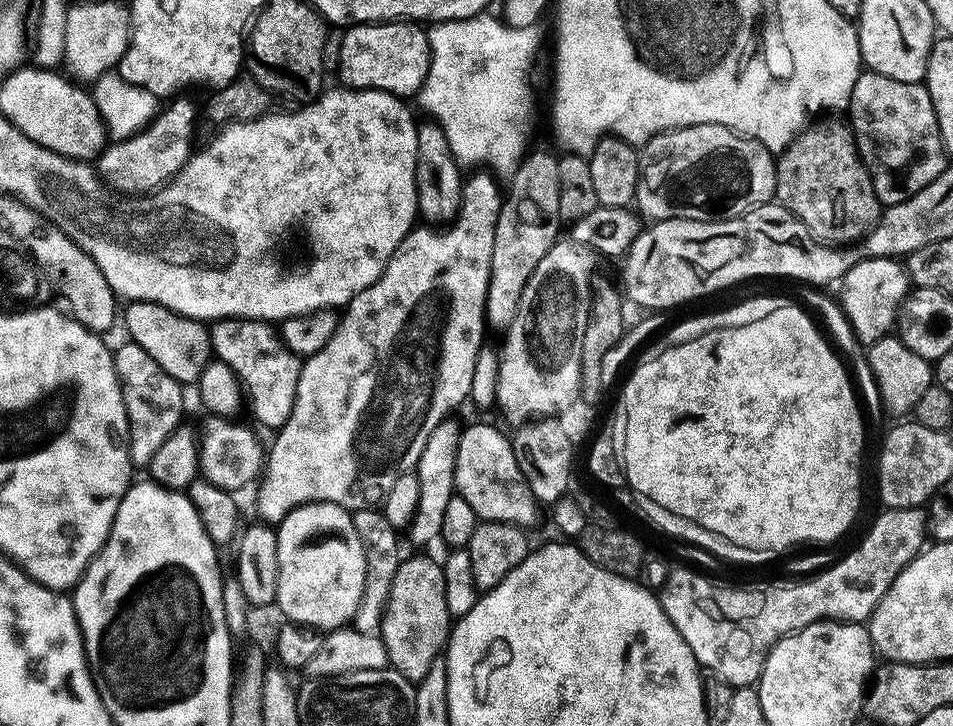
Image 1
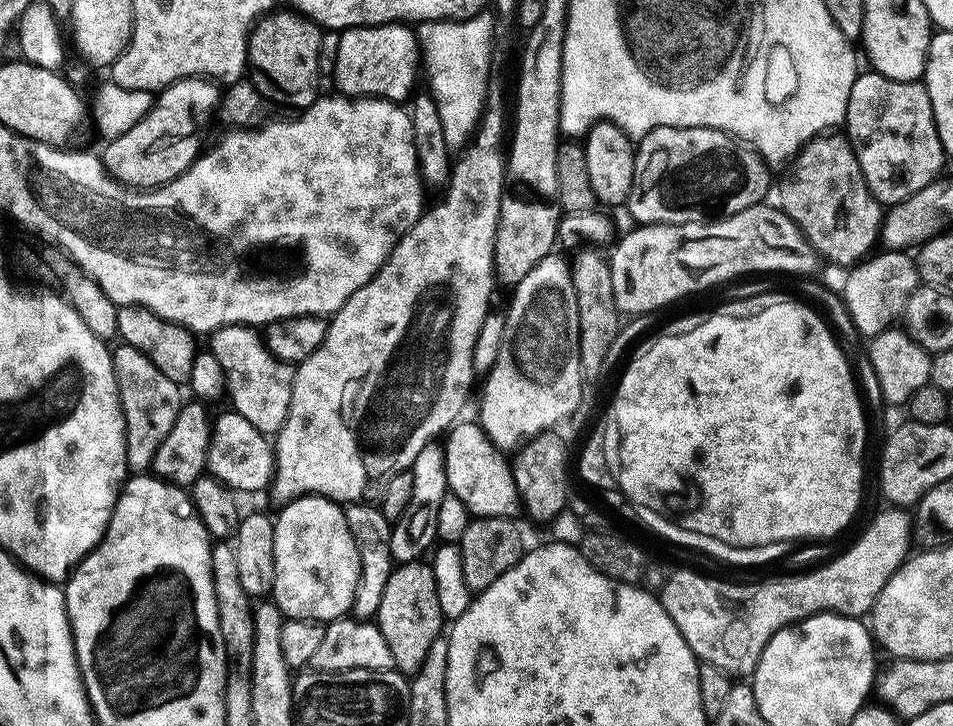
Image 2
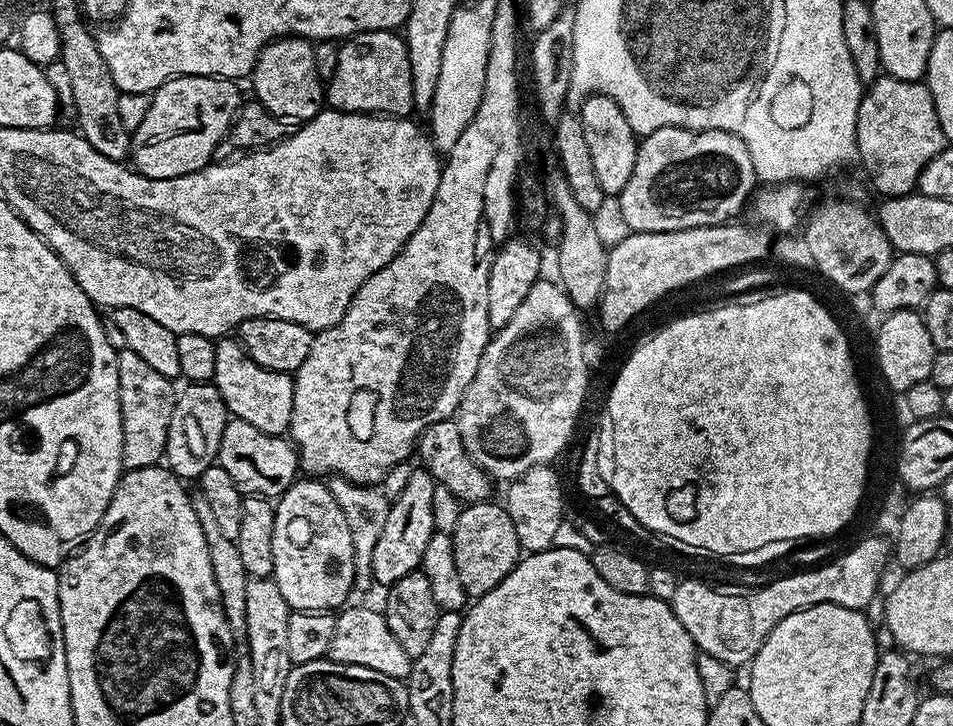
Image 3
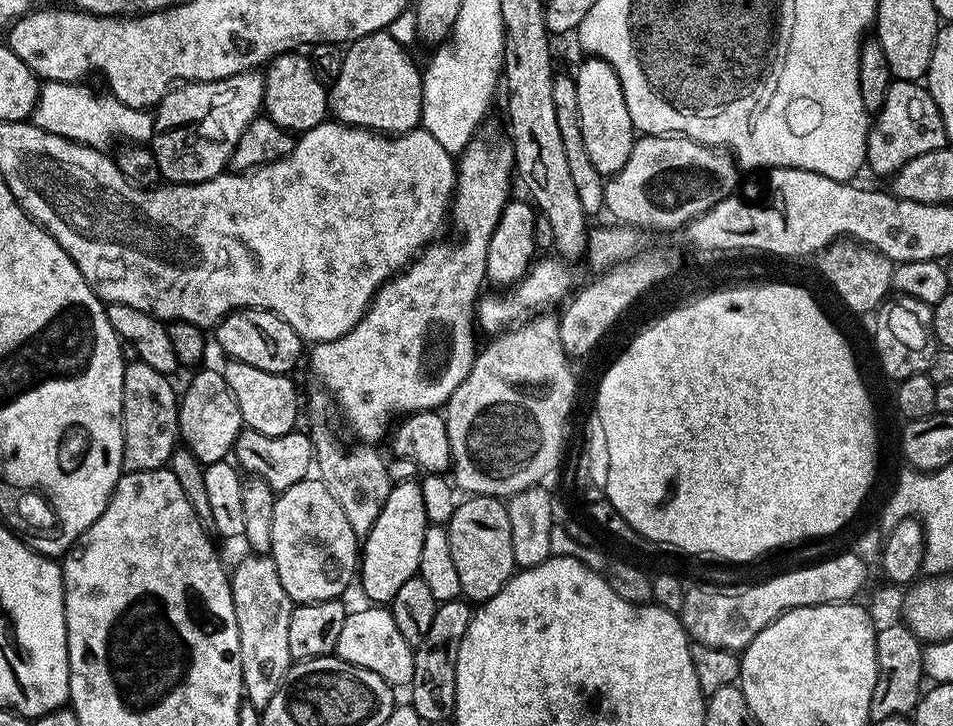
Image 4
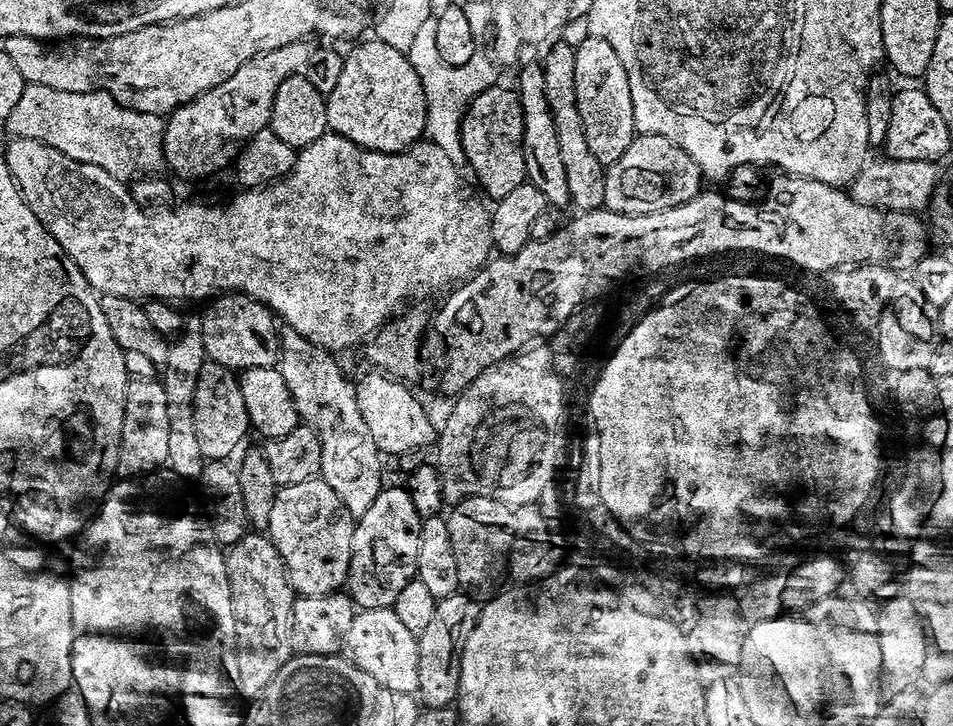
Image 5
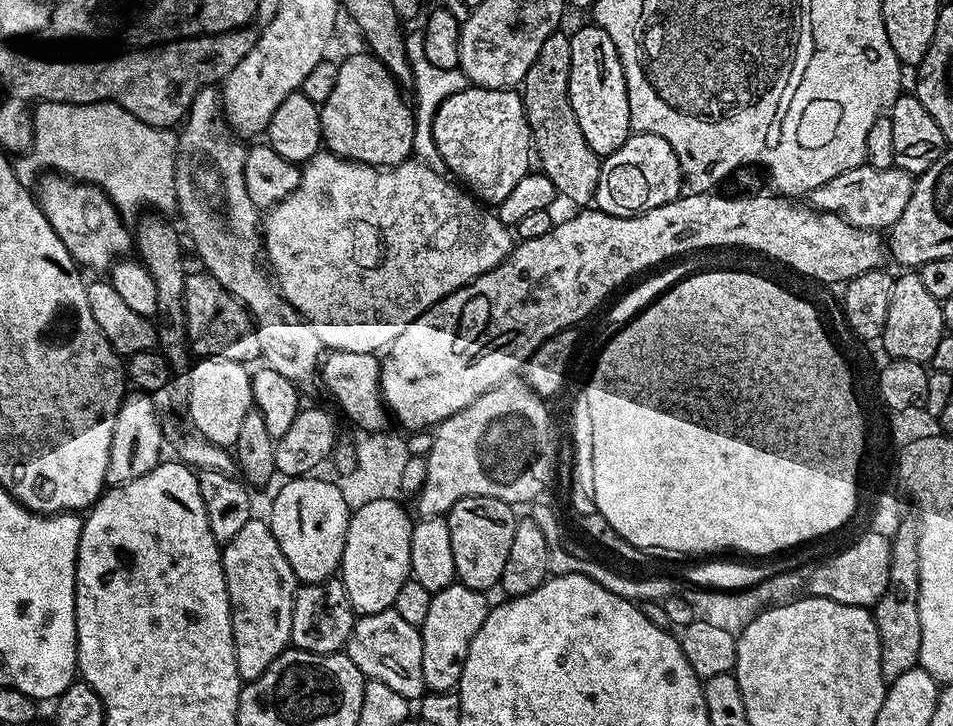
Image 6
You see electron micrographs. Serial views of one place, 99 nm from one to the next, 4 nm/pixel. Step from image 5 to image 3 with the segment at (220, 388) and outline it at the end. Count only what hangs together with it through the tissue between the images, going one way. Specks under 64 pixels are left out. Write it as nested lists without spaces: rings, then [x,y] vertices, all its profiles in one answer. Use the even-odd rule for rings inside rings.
[[[189,383],[188,389],[176,397],[174,414],[170,414],[170,430],[166,438],[164,460],[169,472],[181,481],[195,481],[211,464],[217,463],[218,446],[222,442],[222,430],[226,430],[230,413],[224,404],[222,394],[218,394],[215,384]]]

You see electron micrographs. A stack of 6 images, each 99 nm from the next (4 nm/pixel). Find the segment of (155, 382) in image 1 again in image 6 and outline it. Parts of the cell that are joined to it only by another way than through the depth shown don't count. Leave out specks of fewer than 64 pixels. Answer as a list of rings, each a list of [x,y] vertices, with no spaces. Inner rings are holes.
[[[132,390],[120,402],[114,418],[114,438],[110,438],[110,462],[106,466],[106,481],[115,486],[134,482],[142,474],[150,474],[161,463],[160,451],[166,448],[162,416],[156,413],[156,404],[149,393]]]

